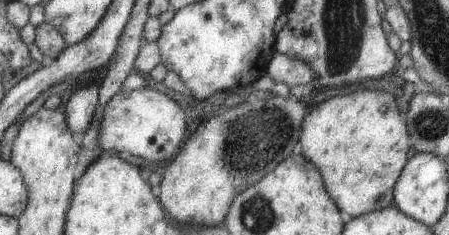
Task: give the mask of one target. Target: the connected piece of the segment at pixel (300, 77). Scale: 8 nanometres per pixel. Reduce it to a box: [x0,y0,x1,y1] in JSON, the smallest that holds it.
[265,50,315,88]

